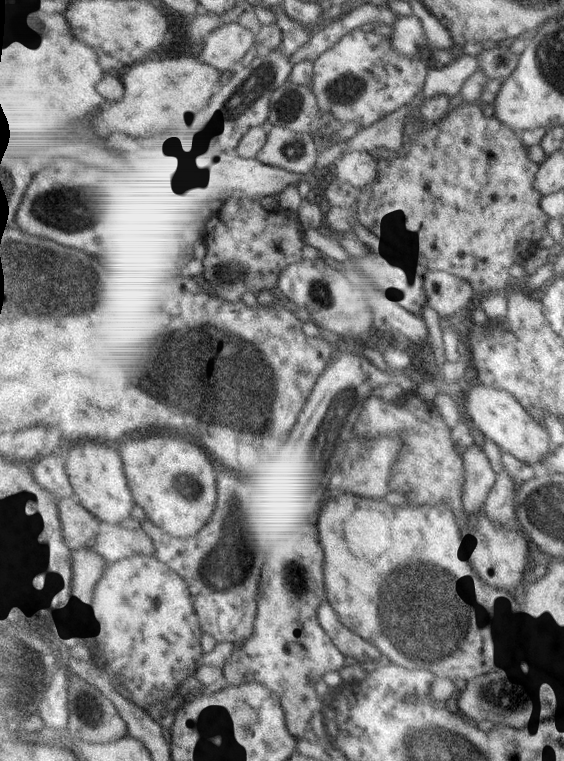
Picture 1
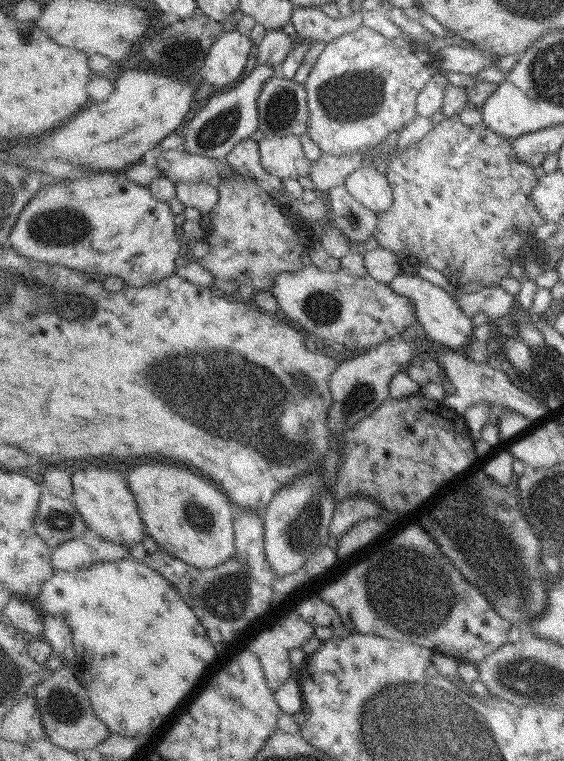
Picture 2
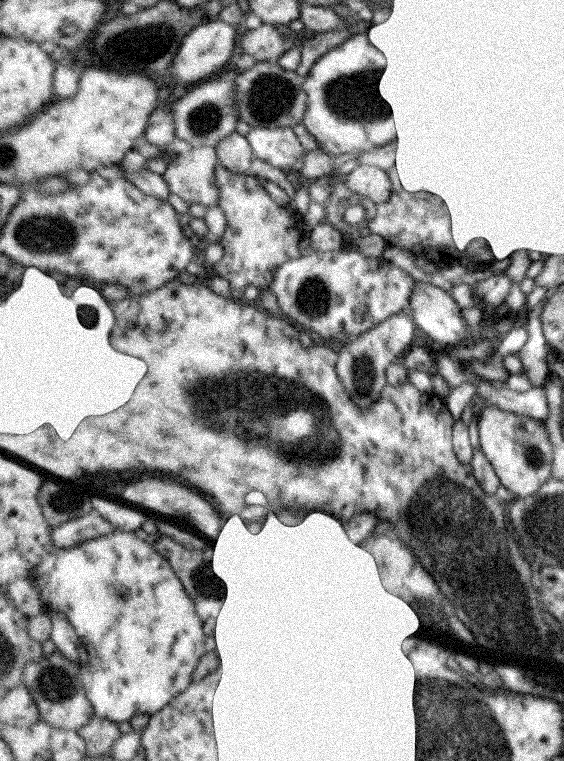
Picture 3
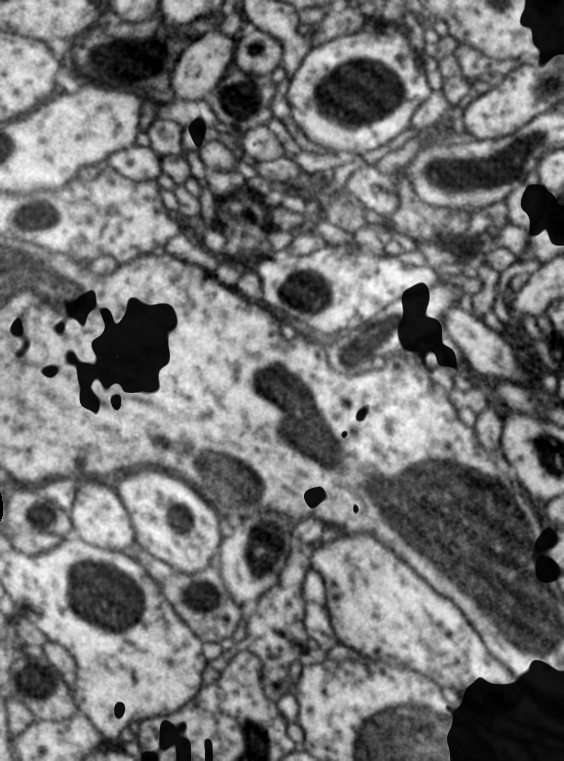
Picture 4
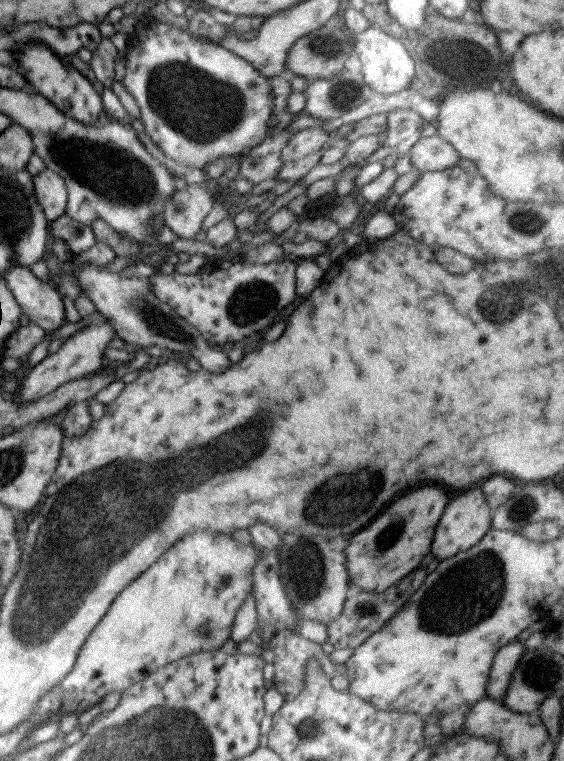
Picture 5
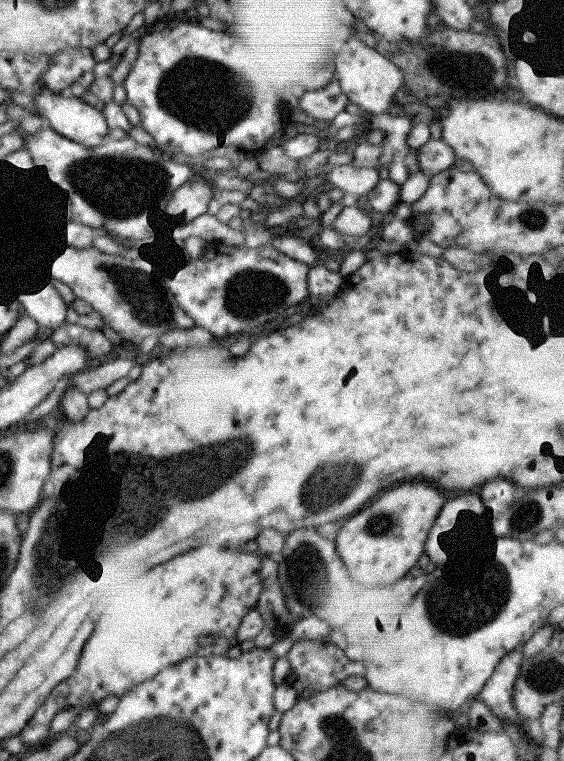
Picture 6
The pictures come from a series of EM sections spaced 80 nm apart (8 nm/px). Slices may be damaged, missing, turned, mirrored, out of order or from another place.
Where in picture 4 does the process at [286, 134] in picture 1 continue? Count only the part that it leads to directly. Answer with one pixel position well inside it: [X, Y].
[261, 143]

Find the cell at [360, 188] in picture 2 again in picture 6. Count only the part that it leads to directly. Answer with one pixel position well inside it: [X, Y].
[192, 199]

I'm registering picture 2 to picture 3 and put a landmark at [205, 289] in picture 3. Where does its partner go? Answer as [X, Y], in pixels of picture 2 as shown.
[191, 279]

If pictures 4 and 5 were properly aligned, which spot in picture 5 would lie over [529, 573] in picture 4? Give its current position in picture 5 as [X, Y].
[35, 578]

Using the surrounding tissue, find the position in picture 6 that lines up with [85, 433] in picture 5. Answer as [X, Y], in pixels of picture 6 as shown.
[82, 432]

